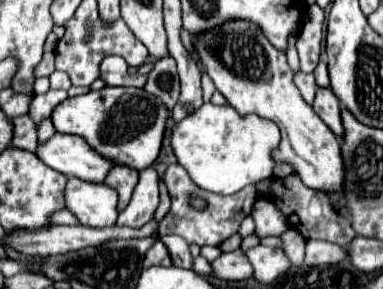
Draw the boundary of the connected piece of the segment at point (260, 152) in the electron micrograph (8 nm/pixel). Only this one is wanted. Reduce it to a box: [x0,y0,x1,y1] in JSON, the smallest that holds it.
[172,103,280,195]

